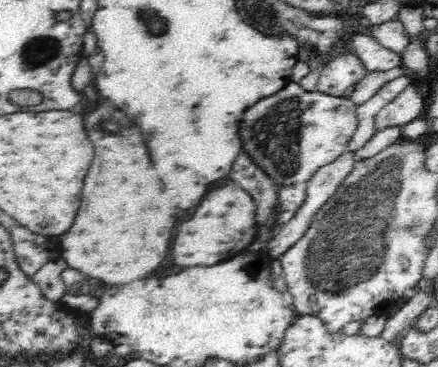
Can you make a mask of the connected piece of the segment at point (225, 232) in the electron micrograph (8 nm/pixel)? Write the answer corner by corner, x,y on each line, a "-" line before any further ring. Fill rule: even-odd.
237,185
217,188
205,196
191,220
177,226
169,256
177,266
215,266
243,253
255,242
259,230
257,203
253,195

